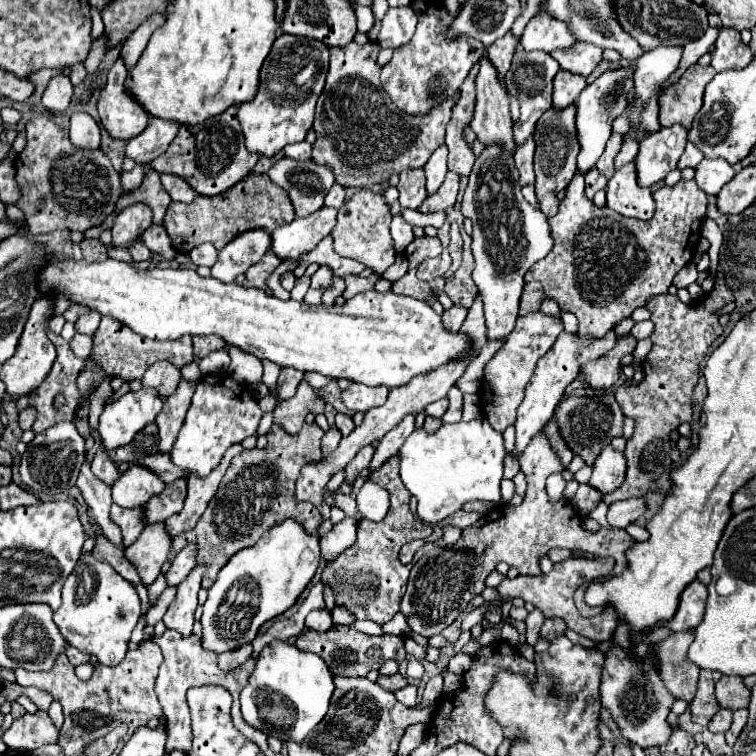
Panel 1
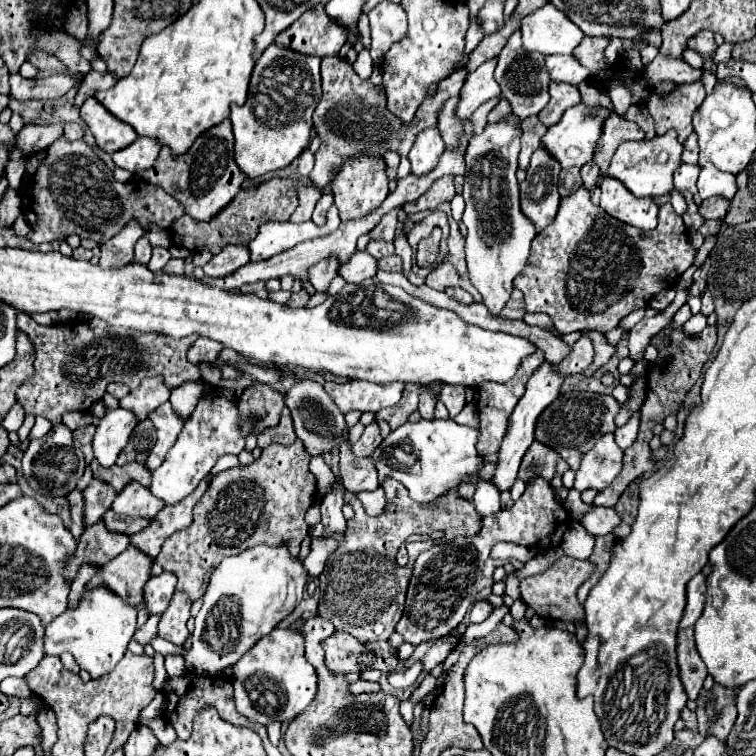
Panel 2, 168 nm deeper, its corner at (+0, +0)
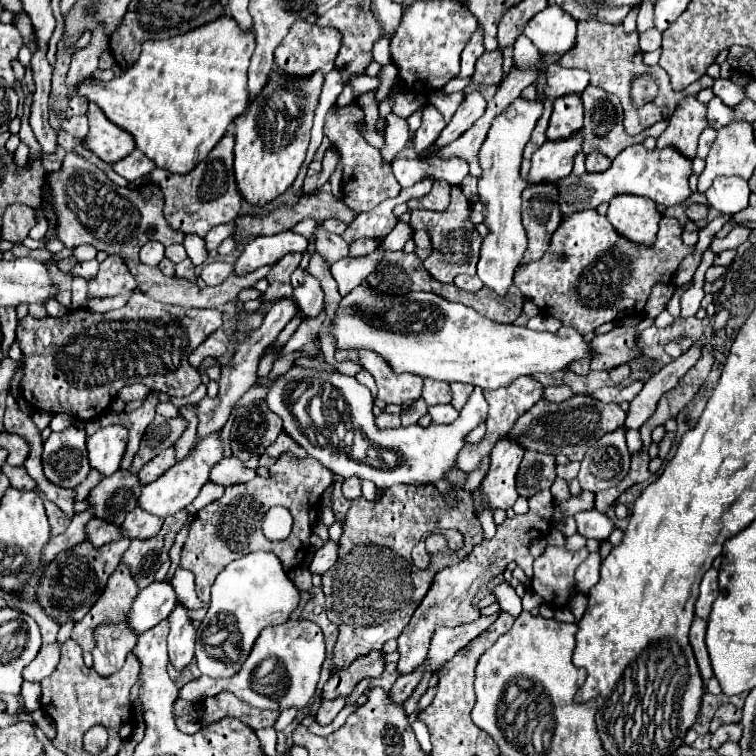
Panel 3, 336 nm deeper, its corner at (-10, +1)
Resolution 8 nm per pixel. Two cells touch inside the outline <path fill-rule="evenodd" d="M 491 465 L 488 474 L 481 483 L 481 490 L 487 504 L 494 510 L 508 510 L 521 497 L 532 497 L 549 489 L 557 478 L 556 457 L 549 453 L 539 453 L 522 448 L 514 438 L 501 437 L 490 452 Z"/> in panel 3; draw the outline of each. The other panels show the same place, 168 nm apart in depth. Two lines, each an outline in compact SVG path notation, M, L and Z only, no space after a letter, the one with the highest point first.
M504 436L490 452L491 465L480 488L491 509L508 510L518 500L516 477L526 450L514 438Z
M526 450L516 477L519 496L529 498L549 489L557 478L556 464L552 454Z

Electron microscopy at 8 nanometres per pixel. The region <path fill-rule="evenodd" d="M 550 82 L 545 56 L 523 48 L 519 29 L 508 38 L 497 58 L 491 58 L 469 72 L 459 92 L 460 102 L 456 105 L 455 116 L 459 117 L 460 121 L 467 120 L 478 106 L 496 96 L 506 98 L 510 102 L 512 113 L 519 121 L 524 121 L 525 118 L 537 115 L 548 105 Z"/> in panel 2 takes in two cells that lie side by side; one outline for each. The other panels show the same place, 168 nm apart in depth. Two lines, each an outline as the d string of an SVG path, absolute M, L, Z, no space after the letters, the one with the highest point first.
M520 29L508 38L504 49L497 56L494 77L501 88L501 97L510 102L511 111L519 121L537 115L548 105L551 81L545 66L545 56L523 48Z
M491 58L467 75L459 92L460 102L455 108L455 116L460 121L470 118L476 108L488 99L501 97L501 88L494 77L496 66L497 58Z

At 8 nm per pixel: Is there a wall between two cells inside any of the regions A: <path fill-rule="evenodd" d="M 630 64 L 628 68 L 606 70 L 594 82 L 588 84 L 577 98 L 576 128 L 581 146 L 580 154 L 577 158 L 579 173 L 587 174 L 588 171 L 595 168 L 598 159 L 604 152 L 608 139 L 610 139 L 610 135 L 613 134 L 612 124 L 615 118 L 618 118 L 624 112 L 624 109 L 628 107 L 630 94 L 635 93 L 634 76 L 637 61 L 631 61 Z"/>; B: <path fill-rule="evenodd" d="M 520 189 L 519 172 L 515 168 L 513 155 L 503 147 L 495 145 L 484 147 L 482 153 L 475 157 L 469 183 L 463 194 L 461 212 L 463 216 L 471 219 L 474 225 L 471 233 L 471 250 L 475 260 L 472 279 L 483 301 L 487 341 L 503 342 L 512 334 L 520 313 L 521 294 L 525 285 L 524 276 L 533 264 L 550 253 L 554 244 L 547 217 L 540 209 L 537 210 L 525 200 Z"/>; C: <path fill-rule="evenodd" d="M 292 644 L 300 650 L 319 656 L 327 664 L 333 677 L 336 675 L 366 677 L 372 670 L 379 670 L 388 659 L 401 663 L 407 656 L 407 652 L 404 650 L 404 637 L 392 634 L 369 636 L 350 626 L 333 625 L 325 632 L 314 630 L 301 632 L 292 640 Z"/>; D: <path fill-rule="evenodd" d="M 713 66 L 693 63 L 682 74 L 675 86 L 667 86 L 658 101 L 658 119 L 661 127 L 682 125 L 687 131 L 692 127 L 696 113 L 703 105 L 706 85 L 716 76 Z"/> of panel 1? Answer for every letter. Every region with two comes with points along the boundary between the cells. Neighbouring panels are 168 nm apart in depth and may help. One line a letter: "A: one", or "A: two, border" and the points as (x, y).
A: one
B: one
C: one
D: one

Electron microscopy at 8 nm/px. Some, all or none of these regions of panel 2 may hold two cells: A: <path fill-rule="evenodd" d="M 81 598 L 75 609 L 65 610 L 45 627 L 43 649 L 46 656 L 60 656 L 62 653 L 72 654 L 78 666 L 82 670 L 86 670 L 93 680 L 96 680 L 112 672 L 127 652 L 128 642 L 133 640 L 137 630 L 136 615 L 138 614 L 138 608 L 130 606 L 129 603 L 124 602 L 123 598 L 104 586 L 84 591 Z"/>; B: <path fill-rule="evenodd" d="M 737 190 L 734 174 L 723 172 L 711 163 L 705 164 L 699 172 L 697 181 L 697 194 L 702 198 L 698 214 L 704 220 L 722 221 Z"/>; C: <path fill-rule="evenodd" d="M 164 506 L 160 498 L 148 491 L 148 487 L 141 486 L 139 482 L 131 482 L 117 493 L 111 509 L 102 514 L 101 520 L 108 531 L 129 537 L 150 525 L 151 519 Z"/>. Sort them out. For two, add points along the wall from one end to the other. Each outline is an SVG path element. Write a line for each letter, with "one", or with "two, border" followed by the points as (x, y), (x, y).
A: one
B: two, border (702, 200), (708, 197), (720, 196), (729, 201)
C: two, border (110, 509), (124, 516), (143, 517), (150, 520)

